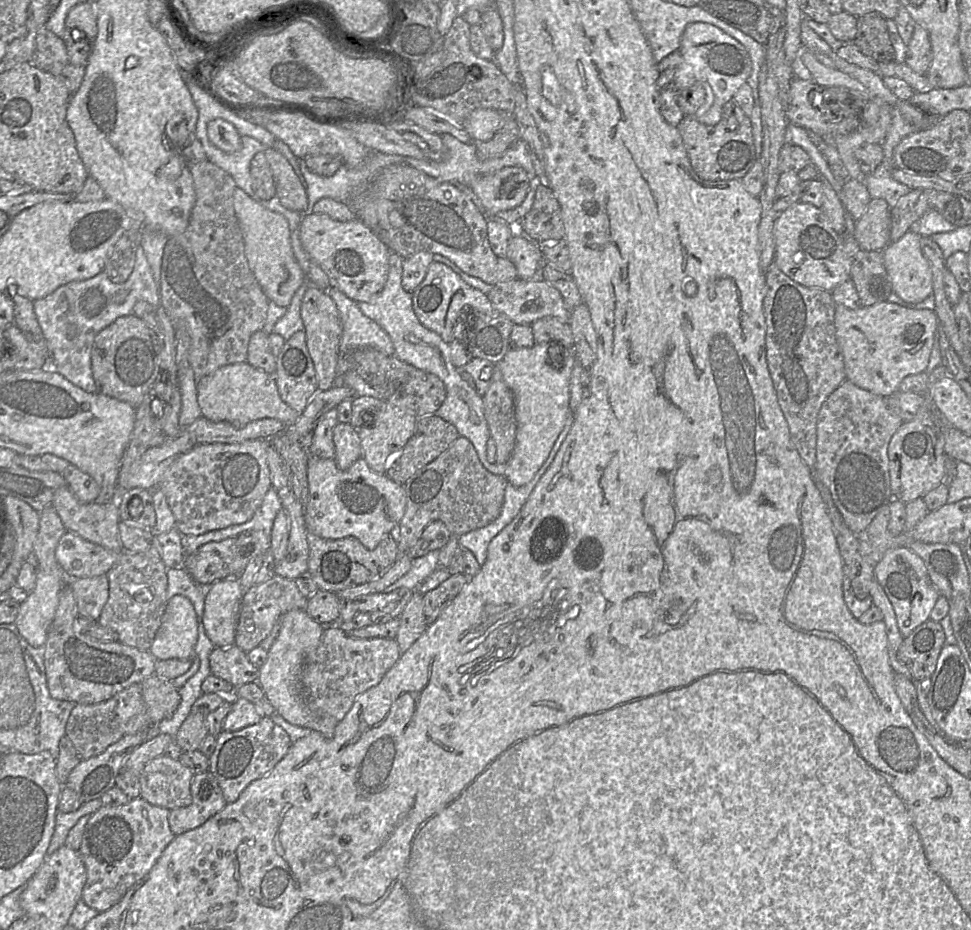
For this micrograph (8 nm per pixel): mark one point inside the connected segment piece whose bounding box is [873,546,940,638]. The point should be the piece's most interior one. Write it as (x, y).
(902, 574)

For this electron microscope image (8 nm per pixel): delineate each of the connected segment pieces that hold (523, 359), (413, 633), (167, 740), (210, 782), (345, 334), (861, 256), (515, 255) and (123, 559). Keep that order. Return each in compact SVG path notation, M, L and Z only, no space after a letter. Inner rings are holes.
M535 343L528 348L509 349L504 358L495 364L514 396L516 440L506 463L504 478L515 487L524 486L533 479L564 428L570 401L569 381L576 362L573 350L555 352L550 343ZM557 354L563 357L559 366L550 361L550 357Z
M413 594L399 616L400 626L395 637L400 653L404 653L426 630L427 624L423 612L423 594Z
M160 733L140 744L121 766L115 780L129 799L140 797L140 776L143 768L152 759L163 755L166 747L174 740L169 734Z
M208 771L193 775L190 784L190 791L192 802L189 806L169 810L169 827L175 836L199 827L210 817L221 811L227 804L215 776Z
M330 287L327 293L335 302L343 327L339 344L339 357L347 357L358 348L371 347L381 353L394 355L394 346L386 331L364 315L356 301L342 291Z
M859 249L854 255L850 279L855 285L861 306L868 307L887 301L892 292L882 252Z
M512 235L506 257L514 264L518 278L523 280L540 278L544 263L541 247L542 244L524 235Z
M122 550L107 572L109 596L97 621L115 631L121 644L149 651L168 602L167 569L162 560Z

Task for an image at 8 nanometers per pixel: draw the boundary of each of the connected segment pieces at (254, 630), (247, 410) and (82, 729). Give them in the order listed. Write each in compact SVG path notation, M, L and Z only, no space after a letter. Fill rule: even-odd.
M275 574L269 580L244 591L235 632L234 645L244 652L257 647L272 631L278 619L290 610L305 610L308 598L303 596L295 581Z
M246 362L223 366L202 377L196 383L196 390L202 417L215 422L226 421L242 427L255 420L270 418L290 426L300 415L279 396L273 374Z
M132 684L108 700L97 704L77 704L68 717L65 735L71 740L81 759L89 759L127 735L145 731L149 727L141 684Z

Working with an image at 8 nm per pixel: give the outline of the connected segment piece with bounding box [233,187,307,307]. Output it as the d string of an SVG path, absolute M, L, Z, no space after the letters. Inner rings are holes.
M238 187L234 190L233 206L243 233L245 256L251 271L269 301L288 307L297 289L306 282L307 274L294 256L287 219L255 202Z

